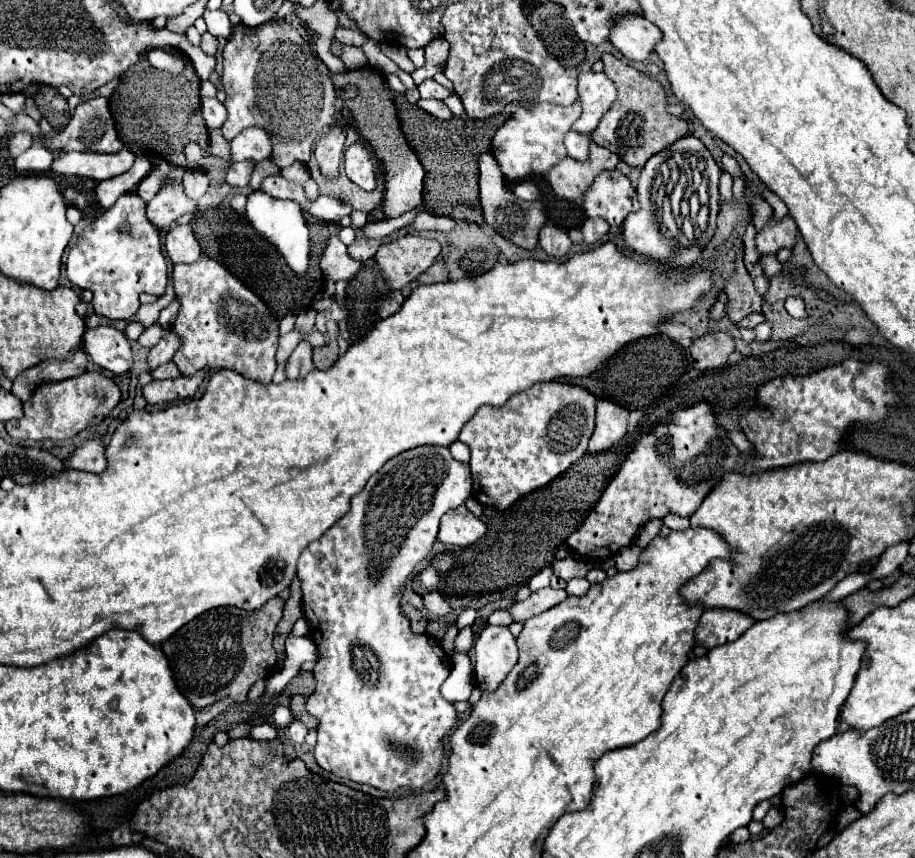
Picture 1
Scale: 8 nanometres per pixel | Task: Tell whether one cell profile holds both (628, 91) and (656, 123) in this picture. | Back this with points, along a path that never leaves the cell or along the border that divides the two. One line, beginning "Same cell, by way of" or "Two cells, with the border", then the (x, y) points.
Same cell, by way of (645, 106)

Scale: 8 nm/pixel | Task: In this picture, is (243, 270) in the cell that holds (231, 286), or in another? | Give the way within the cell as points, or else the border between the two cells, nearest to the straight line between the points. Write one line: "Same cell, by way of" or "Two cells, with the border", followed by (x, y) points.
Two cells, with the border (205, 256), (221, 262), (221, 265), (224, 265), (239, 281), (243, 282), (243, 285), (248, 286), (267, 305)

